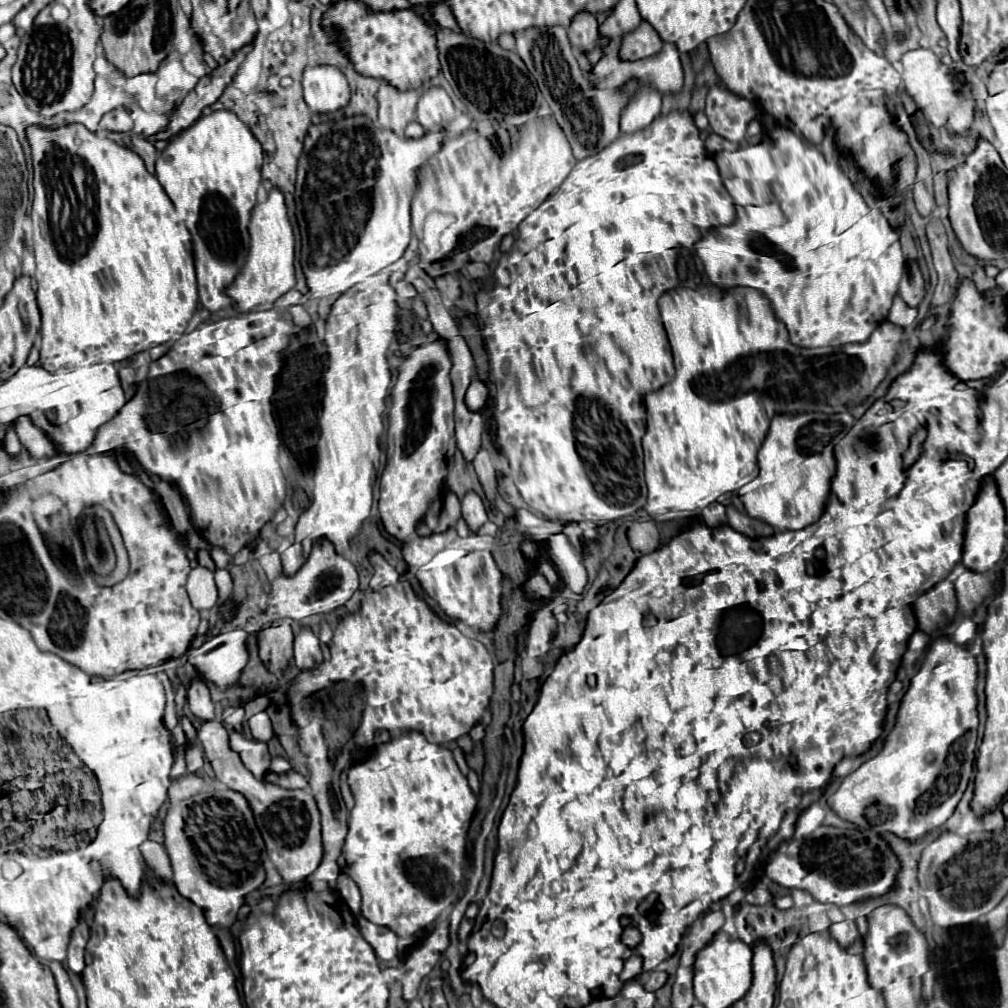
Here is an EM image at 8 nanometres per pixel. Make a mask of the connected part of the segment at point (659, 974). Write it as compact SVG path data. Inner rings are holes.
M650 971L650 973L646 975L644 989L646 989L646 991L658 991L660 987L664 987L666 981L668 981L668 973L666 973L666 971Z

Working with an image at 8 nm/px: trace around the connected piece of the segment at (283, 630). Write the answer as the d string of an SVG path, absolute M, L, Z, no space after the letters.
M288 621L280 625L270 625L258 633L260 659L272 673L286 669L286 665L292 659L292 643L294 631Z

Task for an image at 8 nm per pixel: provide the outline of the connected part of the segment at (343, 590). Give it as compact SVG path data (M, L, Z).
M318 541L312 547L312 553L304 567L294 577L280 575L270 589L268 595L268 609L266 615L270 619L288 617L294 621L300 621L304 617L316 615L316 613L330 613L344 605L354 591L358 589L358 573L350 561L346 561L342 555L338 555L328 541Z

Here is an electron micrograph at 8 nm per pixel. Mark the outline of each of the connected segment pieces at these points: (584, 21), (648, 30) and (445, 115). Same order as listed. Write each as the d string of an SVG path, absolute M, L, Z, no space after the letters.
M578 13L568 27L568 37L572 47L576 47L582 53L592 51L598 45L600 33L598 33L598 21L590 13Z
M642 21L638 25L638 29L626 33L622 37L622 45L620 45L620 53L618 57L622 61L638 61L638 59L646 59L650 55L656 55L662 47L662 39L658 37L658 33L652 29L650 23Z
M430 87L424 91L416 105L416 119L424 129L436 129L450 123L454 117L454 105L442 87Z

